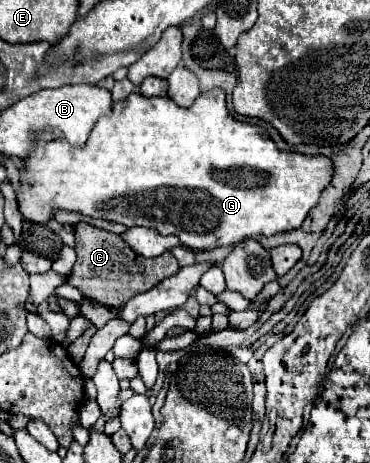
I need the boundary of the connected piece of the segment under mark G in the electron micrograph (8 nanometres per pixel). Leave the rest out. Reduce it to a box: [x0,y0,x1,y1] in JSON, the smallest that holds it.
[17,88,333,252]

